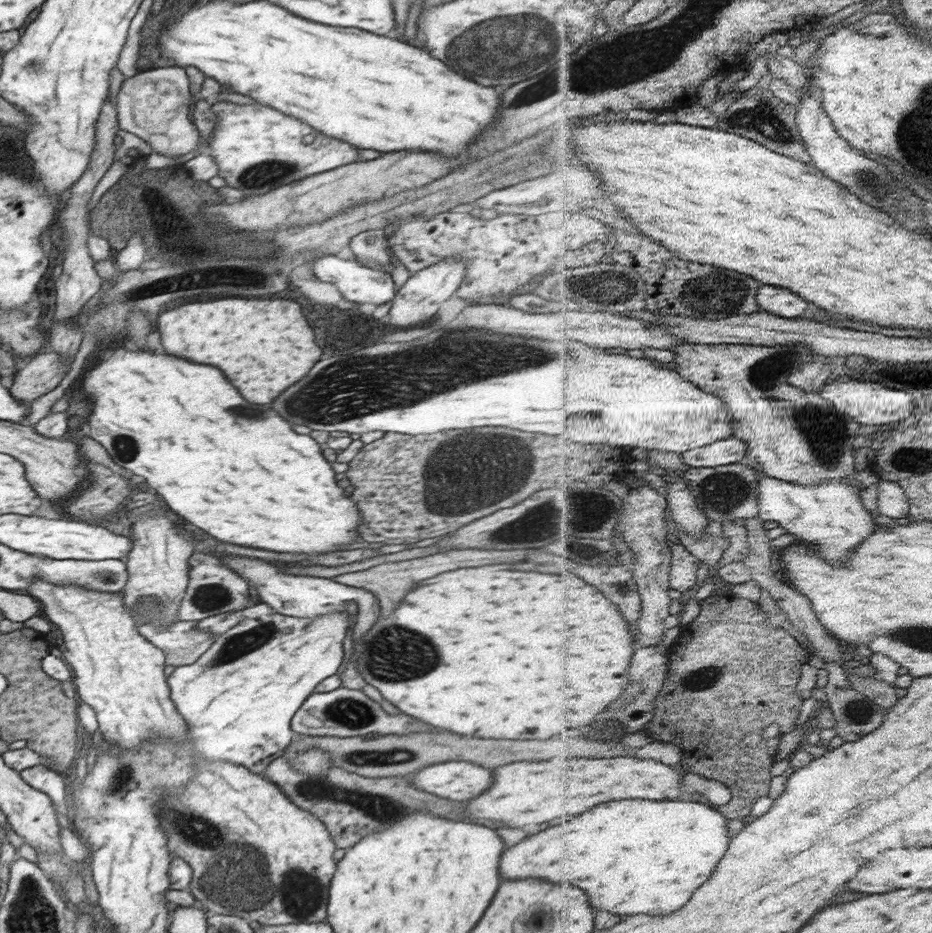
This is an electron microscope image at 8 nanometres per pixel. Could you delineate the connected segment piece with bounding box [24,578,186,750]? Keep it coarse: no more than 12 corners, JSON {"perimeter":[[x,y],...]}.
{"perimeter":[[35,578],[108,745],[184,740],[123,592]]}

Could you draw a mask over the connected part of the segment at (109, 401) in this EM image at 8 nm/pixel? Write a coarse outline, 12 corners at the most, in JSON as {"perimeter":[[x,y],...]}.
{"perimeter":[[114,348],[89,443],[222,542],[361,541],[323,449],[218,368]]}

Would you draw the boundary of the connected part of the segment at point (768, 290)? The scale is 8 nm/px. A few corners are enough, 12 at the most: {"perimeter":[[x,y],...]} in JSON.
{"perimeter":[[766,284],[762,310],[798,318],[808,300],[788,288]]}

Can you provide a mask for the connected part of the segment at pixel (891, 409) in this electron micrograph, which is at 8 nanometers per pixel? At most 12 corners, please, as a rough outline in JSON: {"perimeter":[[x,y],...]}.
{"perimeter":[[841,374],[821,396],[862,424],[910,420],[913,393]]}

